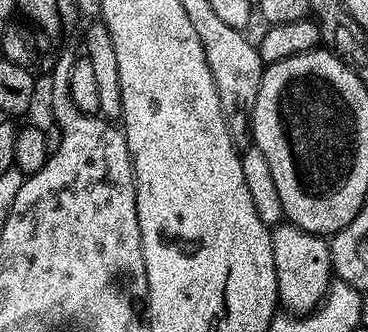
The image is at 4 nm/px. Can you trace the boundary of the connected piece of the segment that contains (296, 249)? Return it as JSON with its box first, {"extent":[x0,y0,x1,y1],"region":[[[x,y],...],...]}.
{"extent":[271,223,334,315],"region":[[[281,223],[271,230],[274,267],[276,268],[276,292],[279,304],[289,314],[303,315],[320,306],[328,287],[334,280],[329,242],[321,234],[311,233],[291,223]]]}

